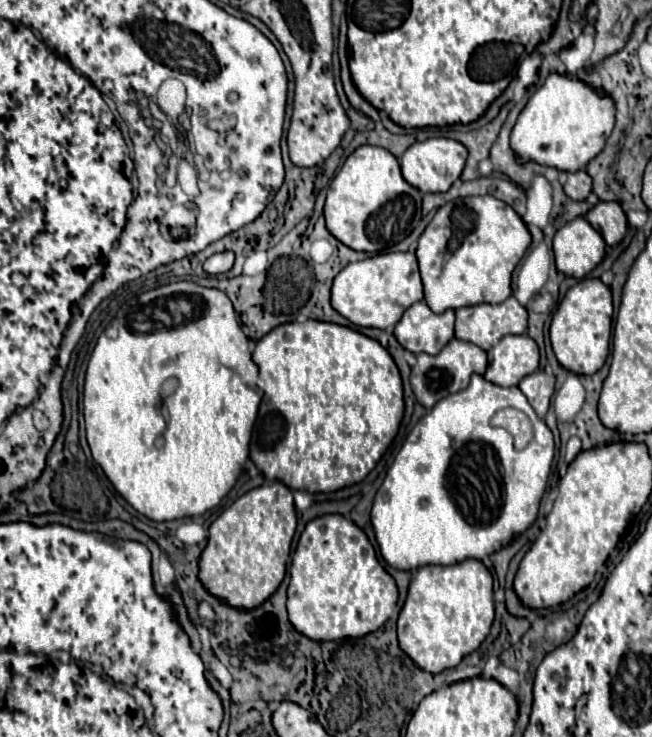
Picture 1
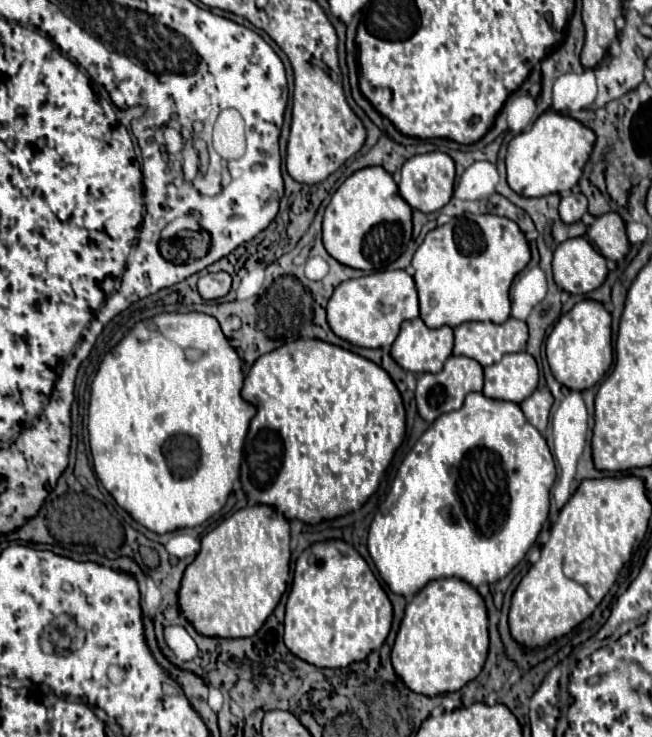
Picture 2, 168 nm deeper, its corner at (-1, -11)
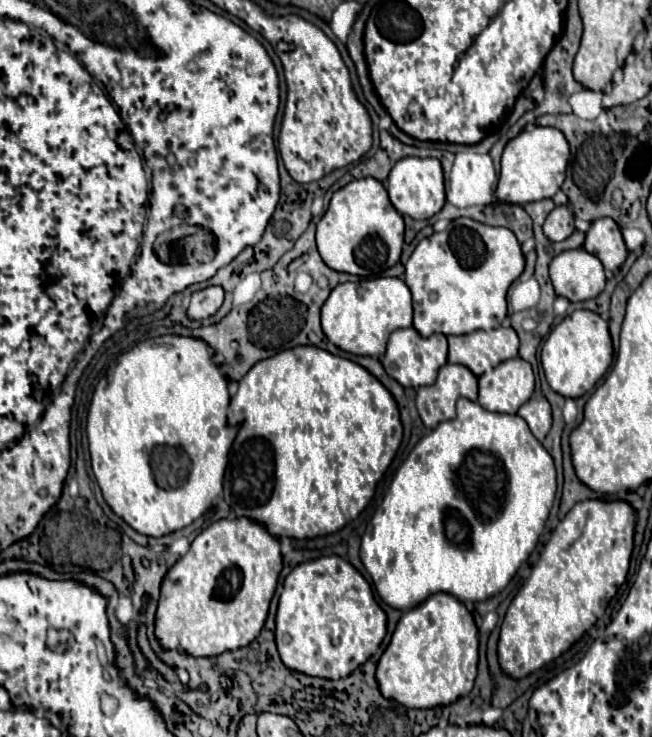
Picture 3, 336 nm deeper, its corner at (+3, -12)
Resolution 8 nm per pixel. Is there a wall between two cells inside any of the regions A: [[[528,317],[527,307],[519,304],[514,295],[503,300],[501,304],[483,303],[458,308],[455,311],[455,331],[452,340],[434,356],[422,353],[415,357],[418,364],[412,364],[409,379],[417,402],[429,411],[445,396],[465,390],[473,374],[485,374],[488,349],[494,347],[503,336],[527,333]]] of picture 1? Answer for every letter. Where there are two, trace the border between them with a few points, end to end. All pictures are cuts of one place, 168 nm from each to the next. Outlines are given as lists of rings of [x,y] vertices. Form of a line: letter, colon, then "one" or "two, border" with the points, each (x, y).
A: two, border (454, 337), (475, 343), (486, 351)

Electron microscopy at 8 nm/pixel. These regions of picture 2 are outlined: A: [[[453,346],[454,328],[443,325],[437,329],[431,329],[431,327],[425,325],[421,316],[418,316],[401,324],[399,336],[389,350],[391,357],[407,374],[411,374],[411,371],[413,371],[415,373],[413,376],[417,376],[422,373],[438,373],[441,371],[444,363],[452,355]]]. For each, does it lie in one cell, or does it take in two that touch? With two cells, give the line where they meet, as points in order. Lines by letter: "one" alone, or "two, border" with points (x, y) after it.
A: one

